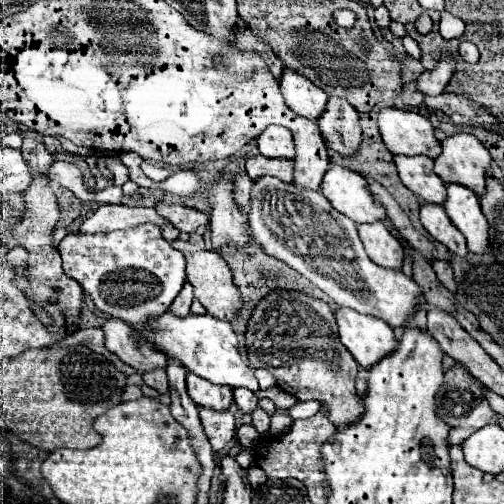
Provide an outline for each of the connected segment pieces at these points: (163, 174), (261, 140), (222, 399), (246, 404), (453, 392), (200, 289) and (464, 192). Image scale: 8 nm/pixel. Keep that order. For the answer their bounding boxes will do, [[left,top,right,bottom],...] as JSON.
[[140,160,170,180],[256,126,294,158],[186,374,232,410],[234,388,258,414],[436,364,494,444],[172,240,240,320],[444,182,488,254]]

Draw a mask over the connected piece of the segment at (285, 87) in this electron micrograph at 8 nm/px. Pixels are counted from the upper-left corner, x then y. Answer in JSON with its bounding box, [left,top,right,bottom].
[280,70,328,120]

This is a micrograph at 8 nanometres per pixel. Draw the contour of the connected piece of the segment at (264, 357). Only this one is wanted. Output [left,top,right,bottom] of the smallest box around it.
[246,288,364,428]

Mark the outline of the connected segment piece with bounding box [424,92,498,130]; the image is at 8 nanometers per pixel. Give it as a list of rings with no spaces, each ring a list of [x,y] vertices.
[[[442,92],[438,96],[424,96],[424,104],[430,110],[442,110],[446,118],[454,124],[472,124],[472,126],[482,126],[482,128],[492,128],[492,124],[498,124],[498,120],[488,114],[488,110],[466,96]]]

